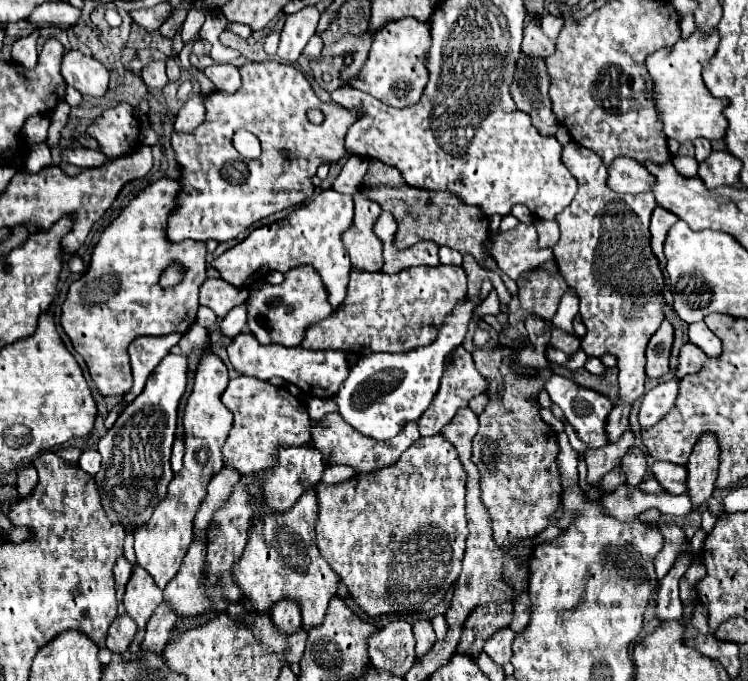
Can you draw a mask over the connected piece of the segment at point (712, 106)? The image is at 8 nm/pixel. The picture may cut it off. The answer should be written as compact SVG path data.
M696 27L696 31L688 39L678 39L678 43L670 49L660 49L646 59L648 73L652 77L652 95L656 101L658 117L664 125L664 135L678 143L692 141L696 137L706 137L710 141L722 139L726 131L726 117L722 115L728 99L716 99L710 95L702 81L702 67L716 55L720 43L718 29L710 33Z

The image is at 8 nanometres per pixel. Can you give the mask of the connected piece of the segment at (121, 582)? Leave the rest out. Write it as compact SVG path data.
M120 557L118 561L116 561L116 565L114 565L114 579L116 579L116 599L118 601L122 601L122 595L124 595L124 587L126 587L126 583L128 583L128 577L130 577L130 573L132 573L132 565L124 559L124 557Z

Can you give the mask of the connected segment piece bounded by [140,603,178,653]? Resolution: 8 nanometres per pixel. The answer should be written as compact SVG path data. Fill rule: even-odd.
M160 603L146 625L146 635L144 635L140 651L142 653L162 653L168 641L168 633L176 625L176 621L178 617L172 613L172 609L166 603Z

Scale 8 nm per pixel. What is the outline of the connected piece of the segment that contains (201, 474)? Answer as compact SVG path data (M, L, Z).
M194 323L180 341L170 349L178 355L194 355L198 359L194 389L186 401L184 409L184 467L170 481L166 499L158 503L154 515L148 523L134 531L134 549L138 565L144 567L156 581L158 587L166 587L166 583L180 569L182 557L188 551L188 545L194 537L194 515L206 497L206 485L210 479L222 469L222 445L232 429L232 413L222 405L220 395L224 393L230 380L228 369L222 359L210 349L210 333L204 327Z

